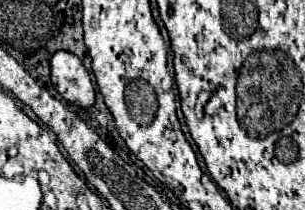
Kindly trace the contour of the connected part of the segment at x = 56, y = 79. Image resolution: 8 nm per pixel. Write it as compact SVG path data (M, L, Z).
M59 50L51 58L51 84L63 100L69 104L89 108L95 102L95 90L91 76L81 60L65 50Z

